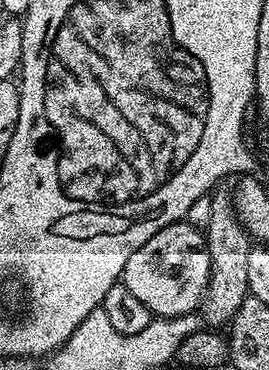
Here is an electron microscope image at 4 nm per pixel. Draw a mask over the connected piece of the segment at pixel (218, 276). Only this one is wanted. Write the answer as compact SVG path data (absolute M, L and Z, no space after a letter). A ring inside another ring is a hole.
M217 191L211 194L212 213L209 223L204 228L205 245L211 261L211 275L200 308L203 320L212 327L222 327L220 325L225 326L231 322L236 310L248 296L246 268L252 248L251 240L238 220L233 196L230 197L226 191Z

